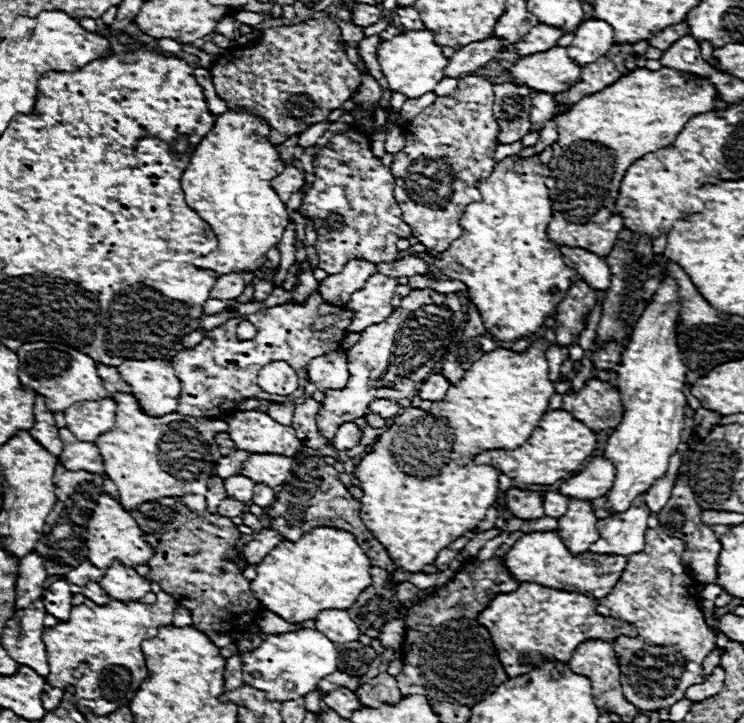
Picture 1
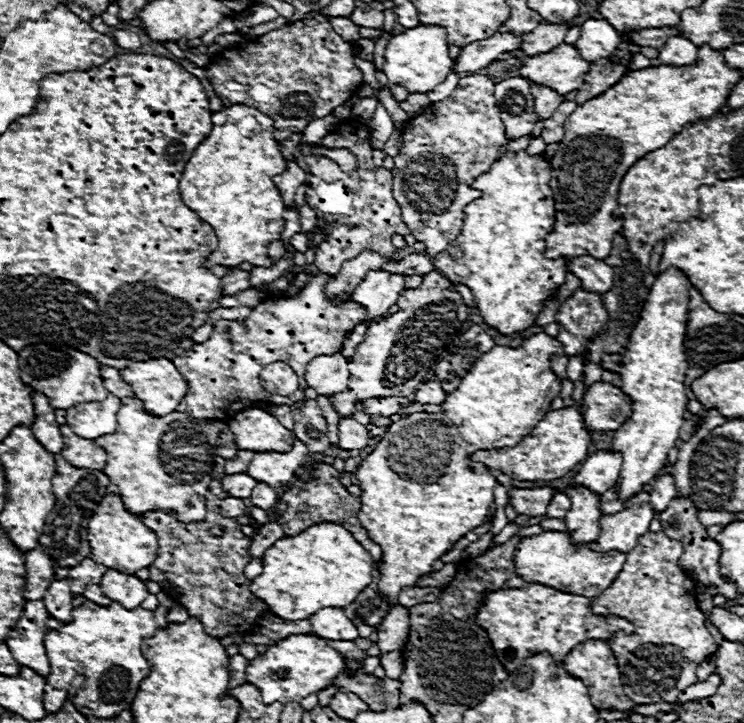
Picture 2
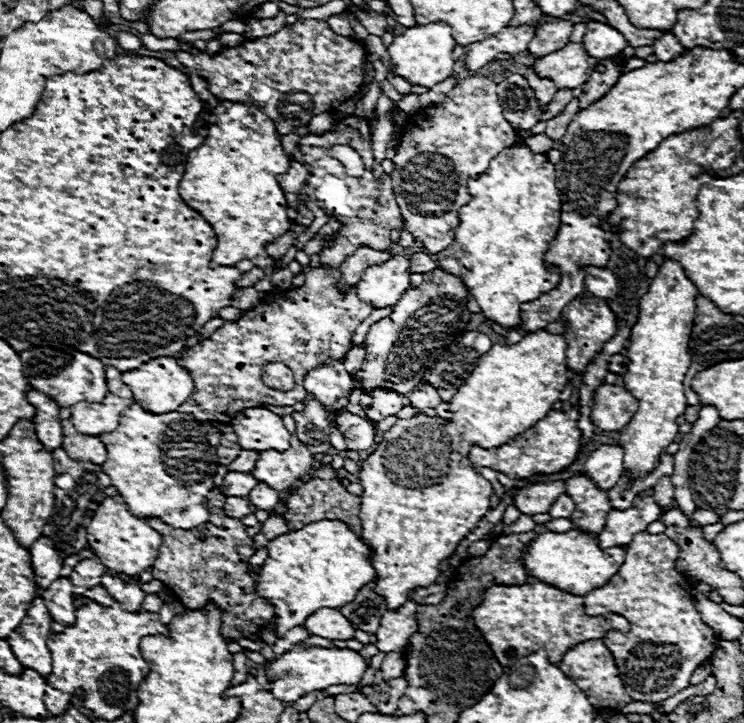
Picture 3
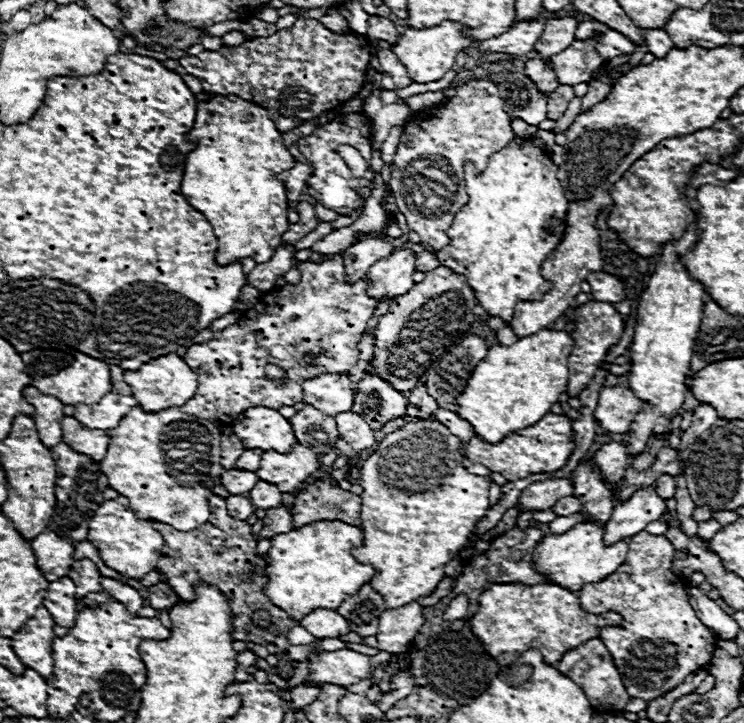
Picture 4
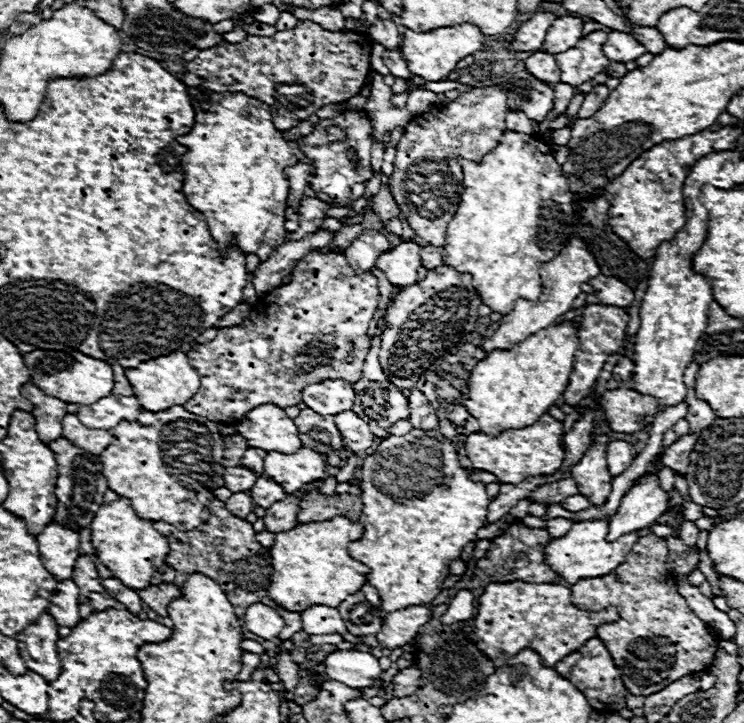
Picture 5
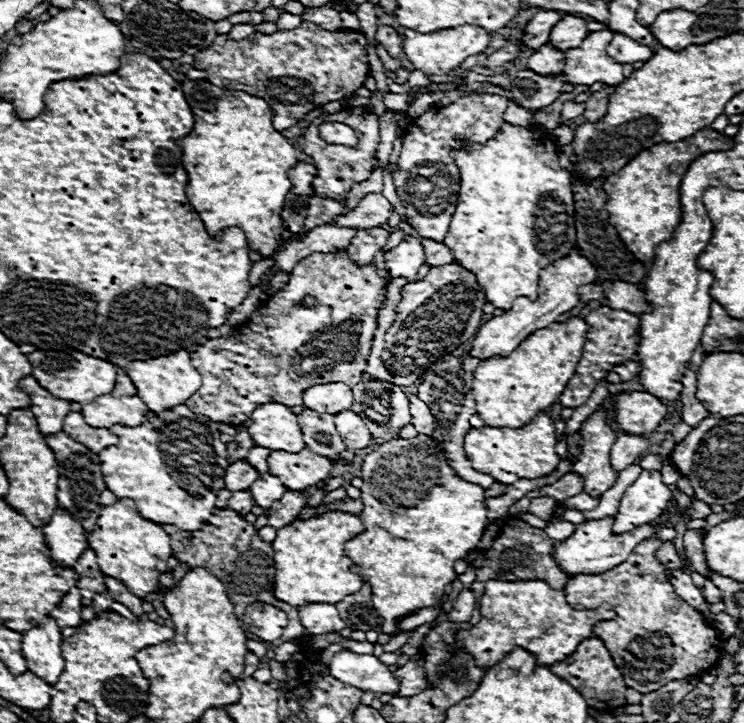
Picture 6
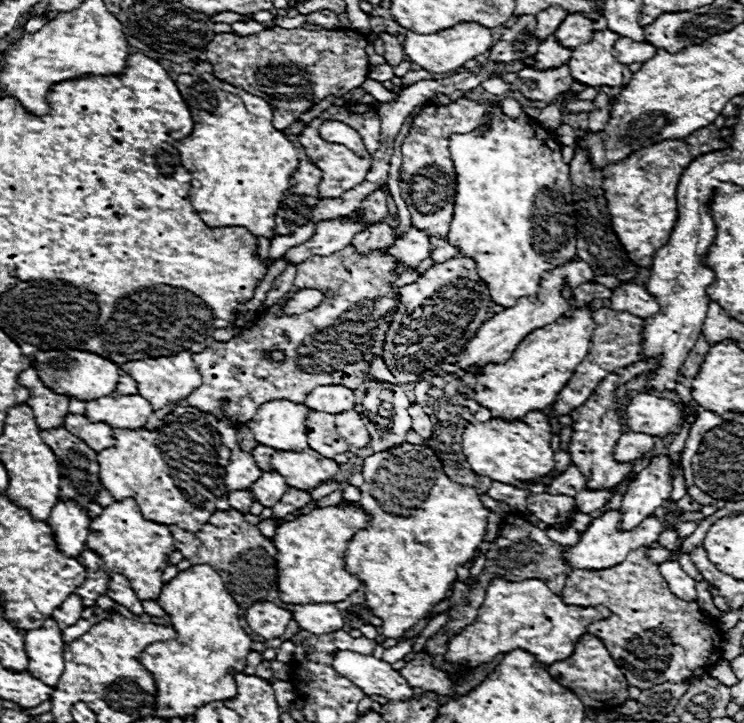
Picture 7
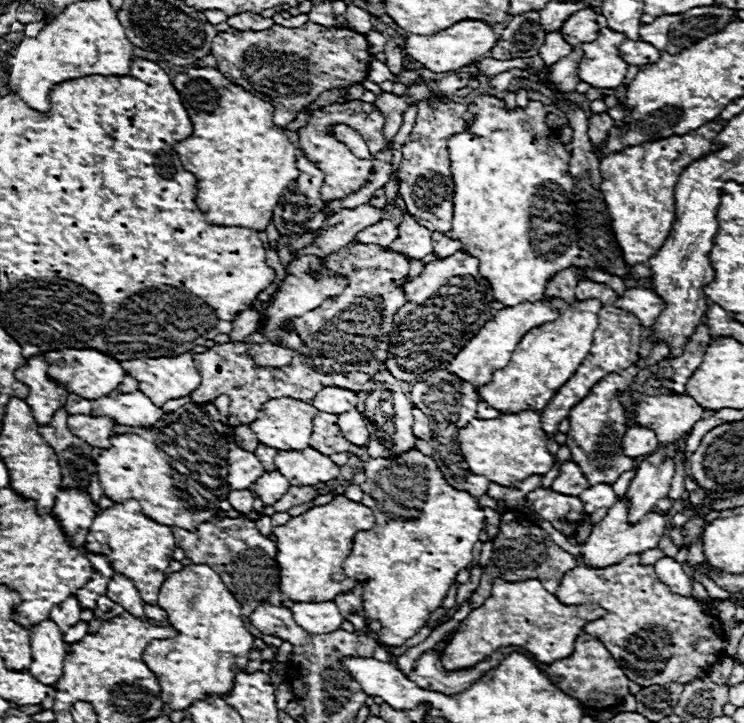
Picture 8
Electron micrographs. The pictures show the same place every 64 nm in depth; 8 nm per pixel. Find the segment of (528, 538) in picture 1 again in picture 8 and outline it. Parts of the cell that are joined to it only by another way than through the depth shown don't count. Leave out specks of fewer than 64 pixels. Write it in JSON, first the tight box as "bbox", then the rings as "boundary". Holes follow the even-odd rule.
{"bbox":[582,500,668,568],"boundary":[[[620,500],[616,502],[608,514],[592,526],[592,532],[588,536],[588,540],[582,544],[582,564],[584,566],[590,566],[590,568],[606,568],[606,566],[612,566],[612,564],[618,564],[620,560],[624,560],[628,554],[640,554],[644,550],[650,550],[650,548],[656,548],[660,538],[668,532],[668,522],[662,514],[656,514],[656,512],[650,512],[648,516],[644,516],[644,520],[640,520],[640,524],[634,524],[630,526],[628,524],[628,500]]]}

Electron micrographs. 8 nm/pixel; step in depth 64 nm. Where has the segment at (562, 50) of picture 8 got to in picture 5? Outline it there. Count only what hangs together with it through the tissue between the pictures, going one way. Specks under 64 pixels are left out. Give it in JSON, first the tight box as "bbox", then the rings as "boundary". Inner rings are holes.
{"bbox":[526,52,560,86],"boundary":[[[534,52],[532,56],[528,56],[526,58],[526,70],[534,76],[534,78],[538,78],[538,80],[542,80],[542,82],[546,82],[546,84],[550,84],[550,86],[556,86],[558,82],[560,82],[560,70],[558,70],[558,64],[556,64],[556,60],[554,60],[554,56],[548,56],[546,52]]]}

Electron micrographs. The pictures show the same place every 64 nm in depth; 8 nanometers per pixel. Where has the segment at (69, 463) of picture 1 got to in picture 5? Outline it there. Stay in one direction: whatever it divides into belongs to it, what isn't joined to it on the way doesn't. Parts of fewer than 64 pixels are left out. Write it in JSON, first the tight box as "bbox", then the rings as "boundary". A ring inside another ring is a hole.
{"bbox":[62,414,114,456],"boundary":[[[66,414],[64,420],[62,420],[62,436],[72,440],[72,444],[76,444],[78,448],[94,454],[94,456],[100,456],[112,442],[114,442],[114,436],[108,434],[106,430],[92,430],[92,428],[86,428],[76,414]]]}

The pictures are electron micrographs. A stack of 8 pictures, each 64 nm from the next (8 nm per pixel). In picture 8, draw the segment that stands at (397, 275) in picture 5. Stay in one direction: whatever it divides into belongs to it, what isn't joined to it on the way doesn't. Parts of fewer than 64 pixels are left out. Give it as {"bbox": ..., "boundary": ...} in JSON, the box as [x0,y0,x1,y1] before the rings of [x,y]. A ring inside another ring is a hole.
{"bbox":[390,214,432,260],"boundary":[[[406,214],[402,224],[398,226],[400,236],[390,244],[390,248],[398,254],[404,254],[408,260],[422,260],[432,252],[432,232]]]}

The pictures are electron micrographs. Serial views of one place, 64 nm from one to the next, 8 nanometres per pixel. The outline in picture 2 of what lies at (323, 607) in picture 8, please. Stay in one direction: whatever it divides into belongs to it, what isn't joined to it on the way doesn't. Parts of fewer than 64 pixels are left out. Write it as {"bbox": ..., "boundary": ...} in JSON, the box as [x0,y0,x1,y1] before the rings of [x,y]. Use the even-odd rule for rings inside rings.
{"bbox":[310,608,358,640],"boundary":[[[322,608],[310,616],[312,632],[326,640],[356,640],[358,630],[342,608]]]}

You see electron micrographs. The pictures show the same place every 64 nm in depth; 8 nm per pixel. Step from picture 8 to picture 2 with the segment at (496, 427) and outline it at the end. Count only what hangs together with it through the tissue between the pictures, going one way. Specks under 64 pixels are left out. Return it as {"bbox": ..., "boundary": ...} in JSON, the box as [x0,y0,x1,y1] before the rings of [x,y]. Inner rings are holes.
{"bbox":[470,376,590,482],"boundary":[[[584,376],[577,382],[574,382],[574,390],[572,398],[575,403],[572,408],[562,408],[562,410],[550,410],[548,416],[544,416],[544,420],[540,420],[540,424],[536,424],[536,428],[532,428],[530,434],[538,434],[538,436],[526,436],[518,446],[514,448],[496,448],[496,450],[478,450],[474,452],[470,458],[474,462],[482,462],[492,470],[500,470],[504,474],[508,474],[512,480],[526,480],[526,482],[534,482],[534,480],[556,480],[566,476],[570,470],[576,468],[576,464],[584,462],[588,456],[588,446],[590,446],[590,432],[584,428],[582,416],[580,416],[580,401],[584,394],[584,389],[580,391],[581,384],[583,386]]]}

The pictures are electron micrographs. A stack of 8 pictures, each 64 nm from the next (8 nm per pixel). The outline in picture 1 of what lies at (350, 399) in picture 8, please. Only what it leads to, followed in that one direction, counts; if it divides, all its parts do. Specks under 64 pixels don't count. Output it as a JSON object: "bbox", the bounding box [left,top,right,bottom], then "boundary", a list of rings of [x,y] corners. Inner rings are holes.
{"bbox":[306,348,350,390],"boundary":[[[342,348],[336,352],[328,352],[316,360],[310,360],[306,370],[308,370],[310,382],[318,390],[344,388],[344,384],[350,378],[350,372],[346,366],[346,352]]]}

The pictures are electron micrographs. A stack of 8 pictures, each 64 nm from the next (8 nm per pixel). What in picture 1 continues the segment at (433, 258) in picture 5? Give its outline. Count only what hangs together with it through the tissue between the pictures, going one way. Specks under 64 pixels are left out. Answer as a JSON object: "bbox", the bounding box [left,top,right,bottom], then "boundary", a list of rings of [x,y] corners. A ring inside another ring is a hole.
{"bbox":[376,256,428,278],"boundary":[[[408,256],[402,260],[394,260],[394,262],[380,262],[376,266],[380,274],[386,274],[390,278],[400,278],[400,276],[416,276],[416,274],[426,274],[428,266],[424,260],[420,260],[418,256]]]}

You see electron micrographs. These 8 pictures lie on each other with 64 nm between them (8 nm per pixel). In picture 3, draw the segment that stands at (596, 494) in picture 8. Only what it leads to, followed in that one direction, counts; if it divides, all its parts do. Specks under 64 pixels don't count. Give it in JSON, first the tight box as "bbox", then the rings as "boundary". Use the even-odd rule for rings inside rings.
{"bbox":[548,494,574,518],"boundary":[[[566,494],[558,496],[556,502],[552,504],[552,508],[548,510],[548,514],[550,514],[552,518],[568,518],[572,512],[574,512],[574,502],[572,502]]]}

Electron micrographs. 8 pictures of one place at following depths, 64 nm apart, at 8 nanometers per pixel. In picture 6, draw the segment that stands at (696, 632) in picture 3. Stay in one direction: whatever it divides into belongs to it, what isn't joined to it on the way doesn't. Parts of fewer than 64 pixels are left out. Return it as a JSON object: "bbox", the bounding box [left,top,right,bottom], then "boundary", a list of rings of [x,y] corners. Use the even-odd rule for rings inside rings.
{"bbox":[564,536,722,694],"boundary":[[[652,536],[644,542],[640,542],[628,556],[628,560],[624,560],[624,564],[620,564],[618,568],[612,568],[604,574],[580,574],[574,576],[566,582],[564,590],[566,590],[566,600],[568,604],[572,604],[574,608],[598,608],[602,602],[610,604],[616,612],[616,620],[604,620],[600,624],[594,626],[594,636],[604,640],[606,648],[610,650],[612,658],[618,662],[624,662],[630,670],[622,670],[622,674],[626,676],[624,682],[628,688],[634,688],[640,694],[648,694],[654,692],[656,688],[662,688],[664,684],[672,682],[672,680],[682,680],[684,676],[696,676],[706,672],[708,668],[712,668],[722,652],[720,644],[722,640],[718,638],[716,630],[708,626],[708,622],[704,620],[704,616],[700,616],[700,612],[696,612],[690,604],[686,604],[672,588],[666,568],[664,564],[656,558],[658,548],[662,546],[662,542]]]}

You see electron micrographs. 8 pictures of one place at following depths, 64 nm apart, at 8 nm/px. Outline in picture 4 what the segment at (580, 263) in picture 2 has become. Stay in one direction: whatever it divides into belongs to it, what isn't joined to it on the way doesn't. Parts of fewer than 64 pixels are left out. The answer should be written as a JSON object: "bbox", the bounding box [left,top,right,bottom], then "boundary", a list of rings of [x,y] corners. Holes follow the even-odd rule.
{"bbox":[586,272,626,304],"boundary":[[[590,272],[586,282],[592,288],[590,294],[594,300],[604,300],[604,302],[616,304],[626,298],[624,286],[620,284],[620,280],[616,280],[616,276],[612,276],[608,272]]]}

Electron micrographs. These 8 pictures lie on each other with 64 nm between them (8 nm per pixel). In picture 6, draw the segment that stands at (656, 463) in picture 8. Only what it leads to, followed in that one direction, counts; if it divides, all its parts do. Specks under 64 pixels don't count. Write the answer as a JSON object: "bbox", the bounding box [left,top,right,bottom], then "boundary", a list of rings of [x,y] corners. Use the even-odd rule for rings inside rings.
{"bbox":[612,470,672,534],"boundary":[[[644,470],[638,480],[624,492],[618,514],[614,516],[612,532],[624,534],[642,524],[654,522],[666,512],[670,498],[672,490],[664,486],[660,472]]]}

